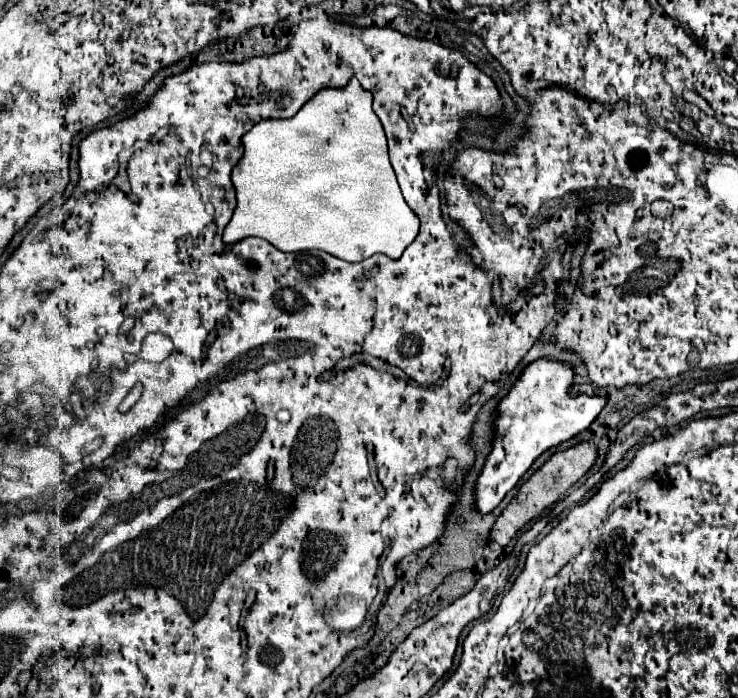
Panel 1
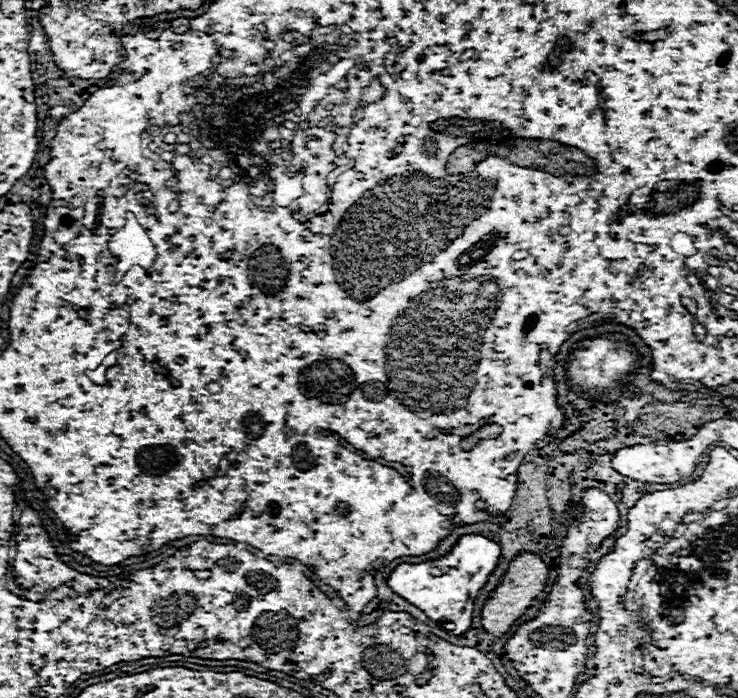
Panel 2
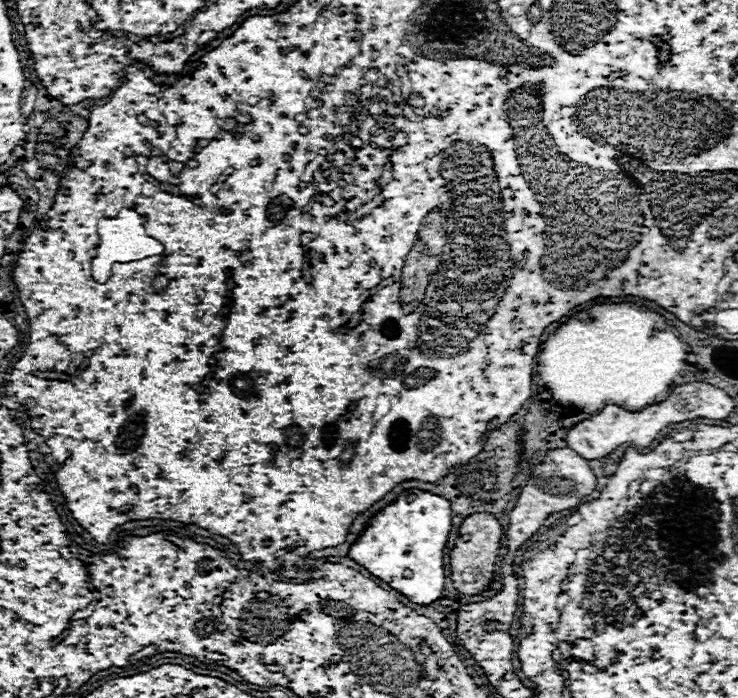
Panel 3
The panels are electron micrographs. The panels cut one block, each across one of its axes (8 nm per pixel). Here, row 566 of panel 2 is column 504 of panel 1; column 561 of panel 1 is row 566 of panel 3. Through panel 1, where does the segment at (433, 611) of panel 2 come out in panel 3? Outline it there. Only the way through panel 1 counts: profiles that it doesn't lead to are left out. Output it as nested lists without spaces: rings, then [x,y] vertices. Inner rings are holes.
[[[412,490],[412,494],[414,494],[412,502],[408,502],[406,496],[400,496],[396,502],[392,502],[382,512],[378,512],[370,520],[366,532],[352,544],[348,558],[354,560],[356,564],[364,566],[368,572],[378,576],[386,584],[390,584],[394,590],[404,594],[410,602],[420,604],[420,606],[430,606],[436,600],[440,600],[442,592],[444,592],[444,580],[446,580],[444,548],[448,542],[448,534],[452,530],[452,508],[450,508],[450,502],[442,496],[422,492],[422,490]]]

